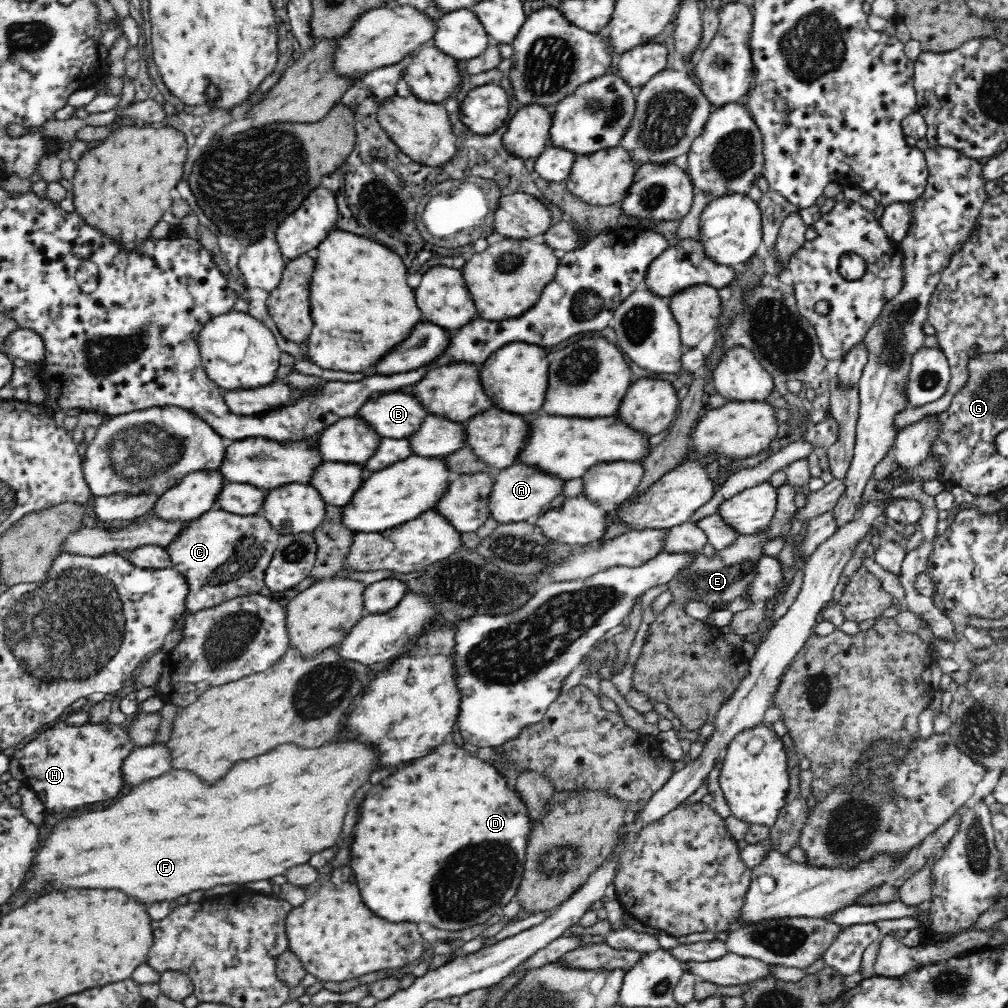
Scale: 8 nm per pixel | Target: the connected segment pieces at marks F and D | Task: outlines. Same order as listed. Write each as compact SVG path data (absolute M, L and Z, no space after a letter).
M358 738L336 740L318 748L302 748L292 742L276 746L270 754L234 762L216 782L206 782L190 770L174 768L136 785L128 796L122 796L106 810L60 822L44 848L38 848L34 878L28 882L28 890L36 890L42 880L56 876L56 888L120 888L142 902L156 902L200 888L206 890L214 884L245 885L284 875L290 867L308 863L316 852L338 844L346 808L356 790L380 766L380 752L374 743Z
M451 741L442 743L434 748L434 754L414 760L412 766L406 766L386 778L382 784L372 788L368 798L364 800L364 810L356 828L356 840L352 844L352 868L358 878L358 886L366 904L382 918L392 922L428 922L442 930L458 931L475 924L484 924L492 916L500 914L506 904L517 897L526 868L526 848L528 848L530 834L533 829L533 818L526 807L526 801L516 789L512 790L506 782L506 776L494 765L483 762L472 753L459 747Z

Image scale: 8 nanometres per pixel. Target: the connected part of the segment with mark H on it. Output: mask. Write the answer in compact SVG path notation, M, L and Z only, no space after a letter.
M63 717L20 748L15 757L24 772L23 783L37 794L47 811L68 814L84 806L110 802L126 794L122 768L136 747L125 725L86 722L80 726L66 724Z

